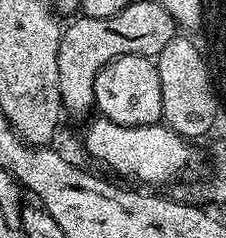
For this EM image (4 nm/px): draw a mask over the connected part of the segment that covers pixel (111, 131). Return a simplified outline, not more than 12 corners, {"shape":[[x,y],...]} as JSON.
{"shape":[[87,122],[84,149],[117,178],[182,176],[191,144],[163,123]]}

